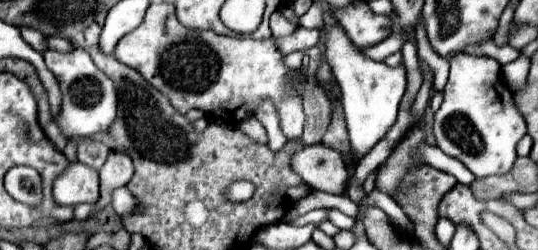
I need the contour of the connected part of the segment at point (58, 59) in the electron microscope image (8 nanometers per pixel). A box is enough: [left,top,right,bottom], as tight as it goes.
[43,48,117,138]

